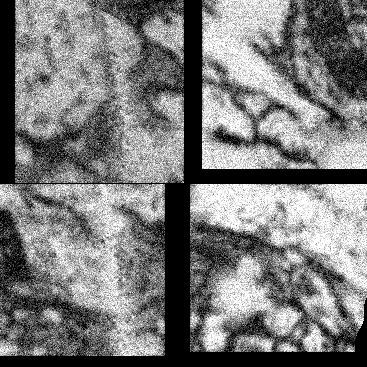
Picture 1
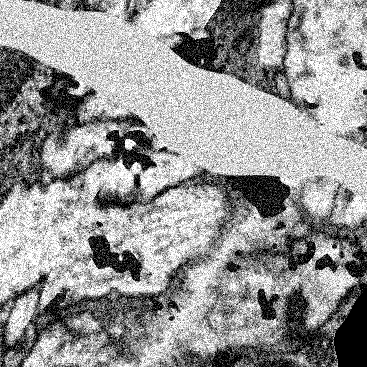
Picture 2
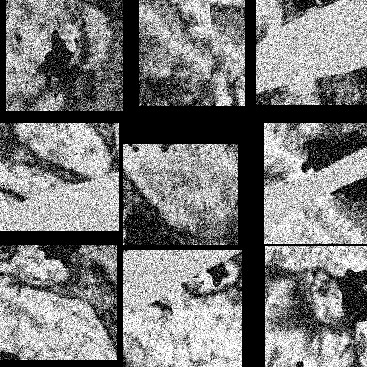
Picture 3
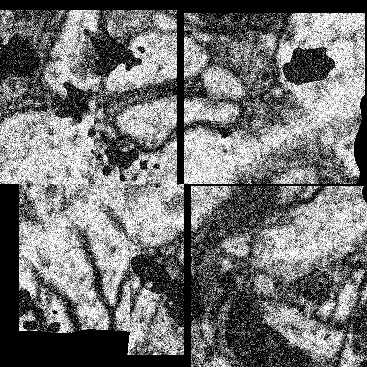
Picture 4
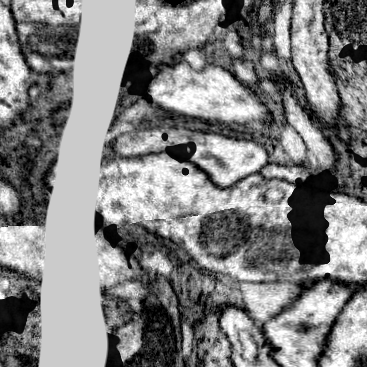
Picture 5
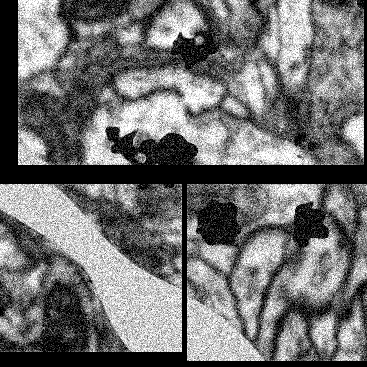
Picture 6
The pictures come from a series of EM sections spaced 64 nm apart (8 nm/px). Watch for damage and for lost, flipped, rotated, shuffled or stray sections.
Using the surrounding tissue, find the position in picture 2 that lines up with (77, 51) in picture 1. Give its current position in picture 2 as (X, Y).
(305, 33)

